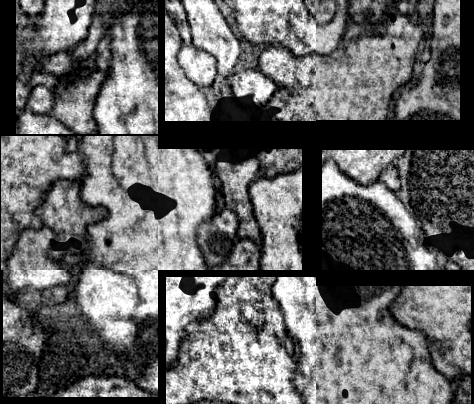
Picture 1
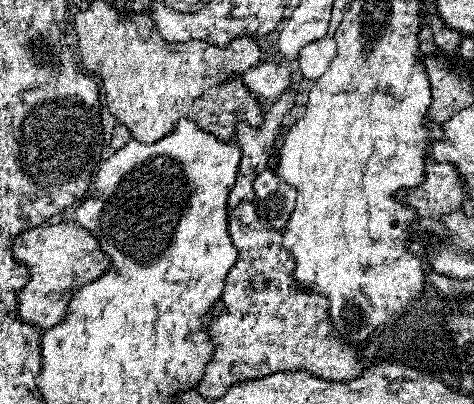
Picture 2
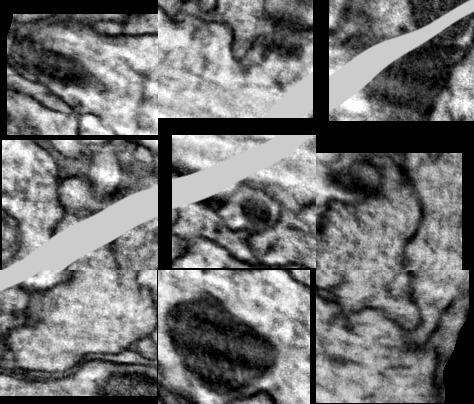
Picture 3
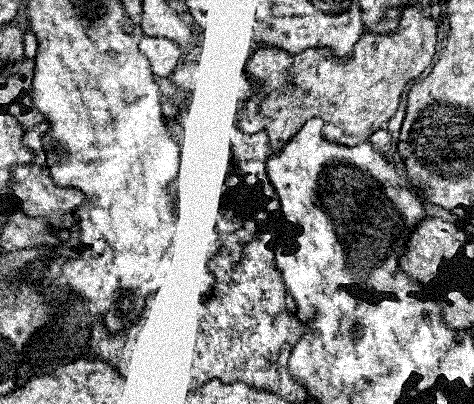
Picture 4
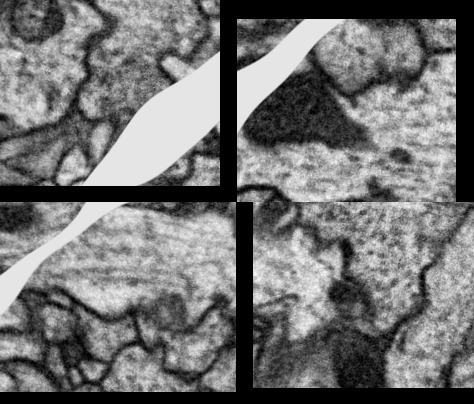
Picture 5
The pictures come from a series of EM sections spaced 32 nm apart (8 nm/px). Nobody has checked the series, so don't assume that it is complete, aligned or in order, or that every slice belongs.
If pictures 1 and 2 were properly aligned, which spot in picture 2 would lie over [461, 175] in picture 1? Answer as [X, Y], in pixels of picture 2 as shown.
[50, 127]

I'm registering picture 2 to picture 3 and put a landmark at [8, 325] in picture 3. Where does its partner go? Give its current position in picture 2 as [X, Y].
[115, 0]

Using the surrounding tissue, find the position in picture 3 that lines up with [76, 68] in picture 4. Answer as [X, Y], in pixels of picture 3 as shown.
[126, 71]

